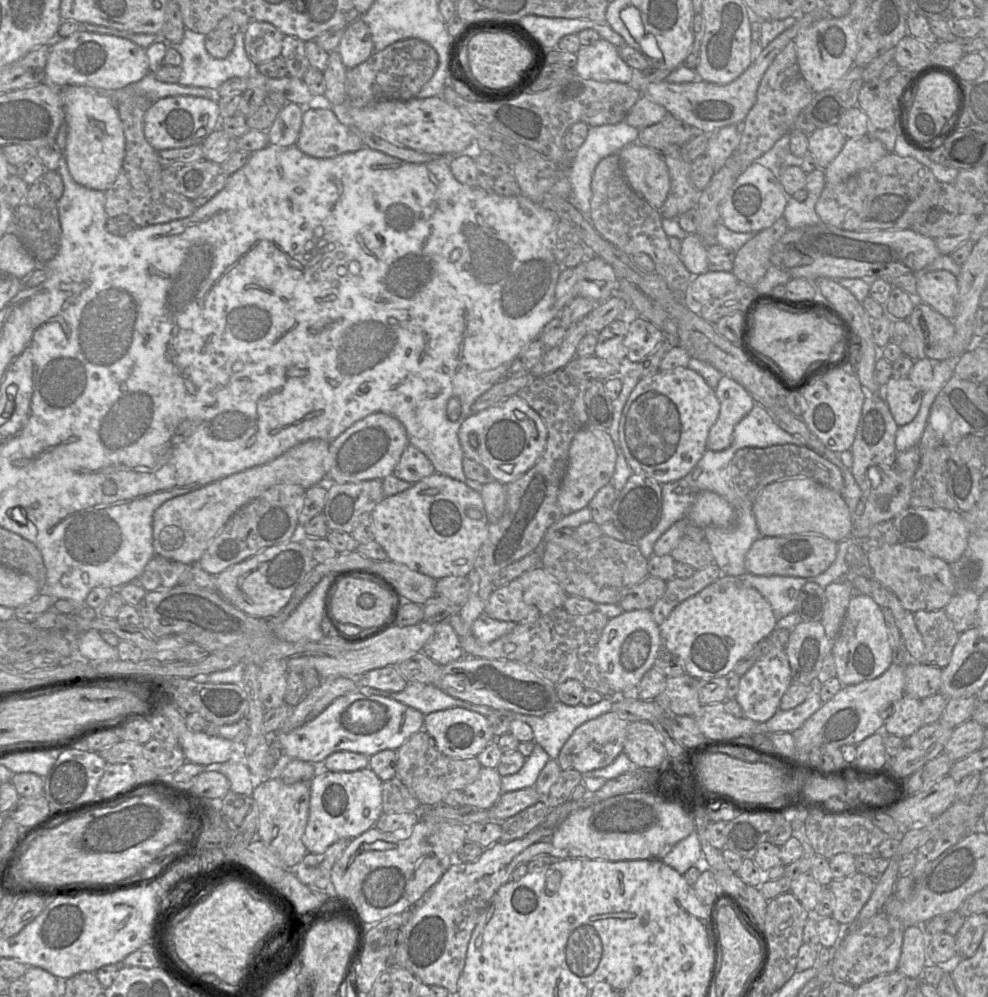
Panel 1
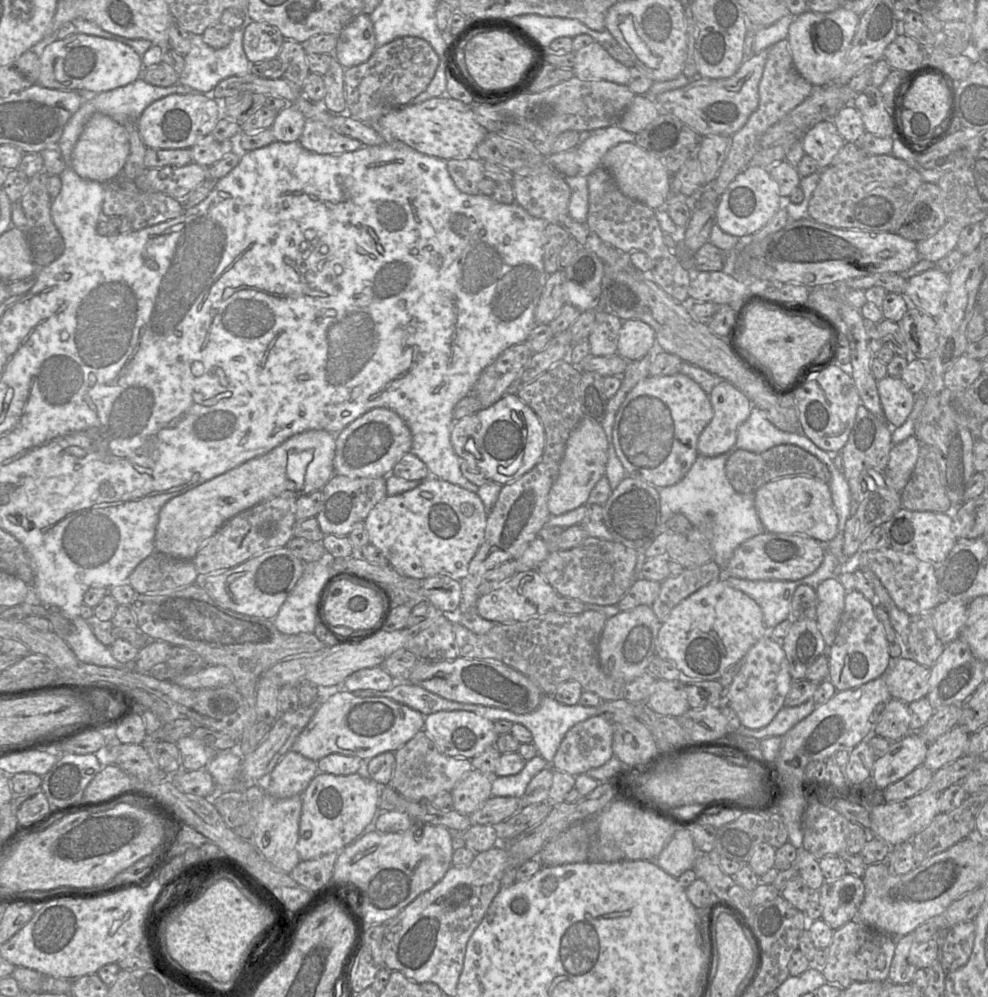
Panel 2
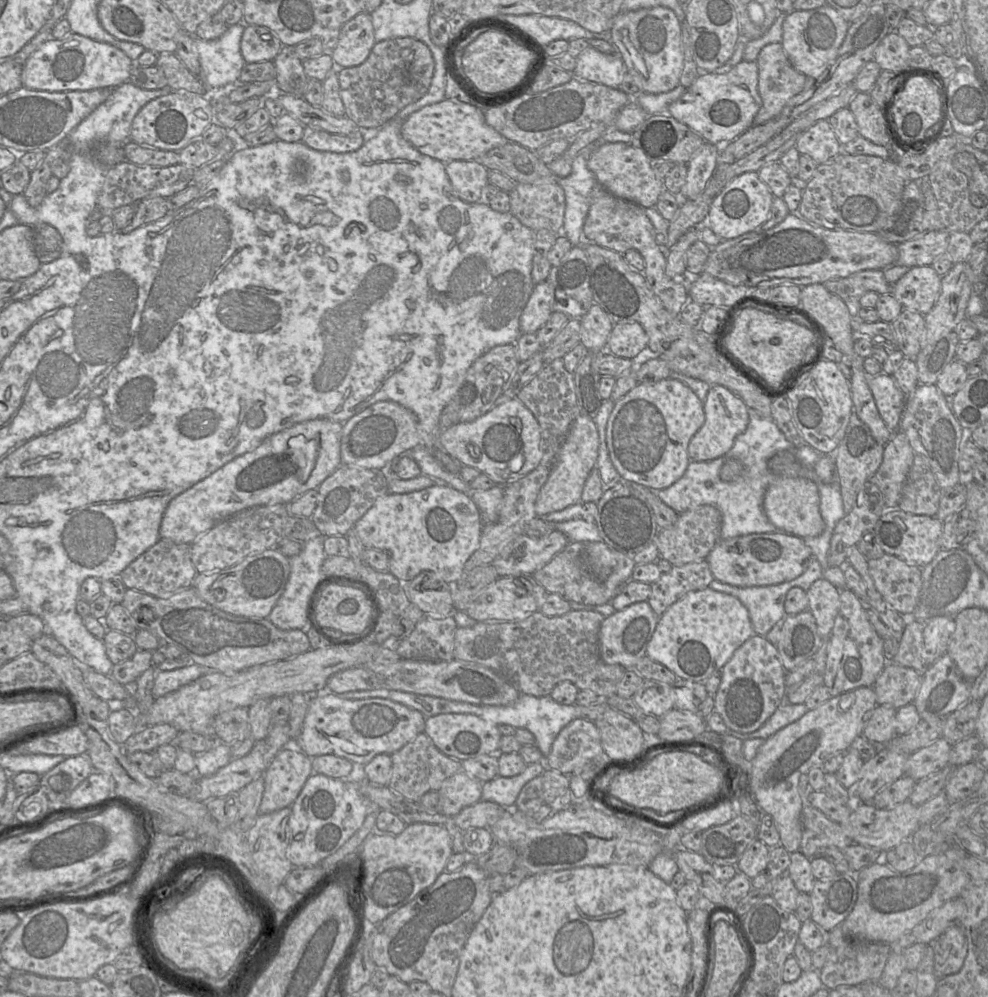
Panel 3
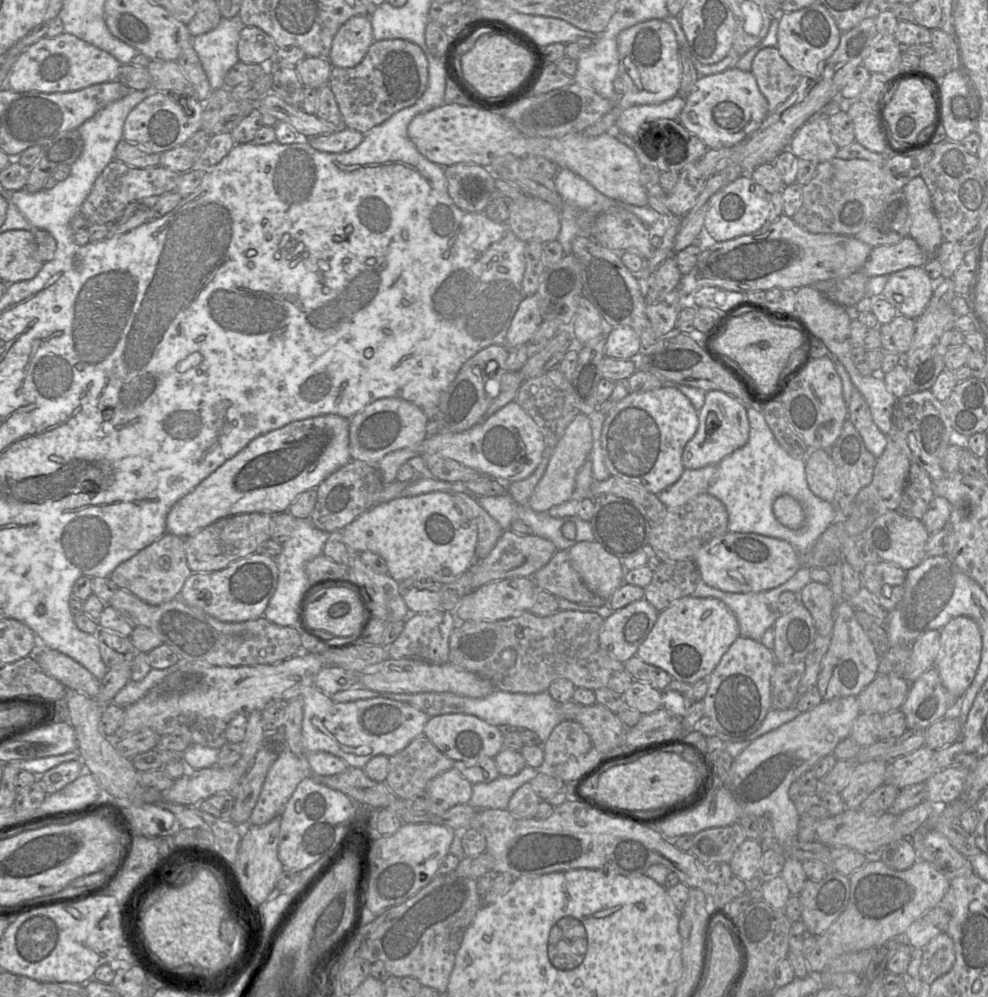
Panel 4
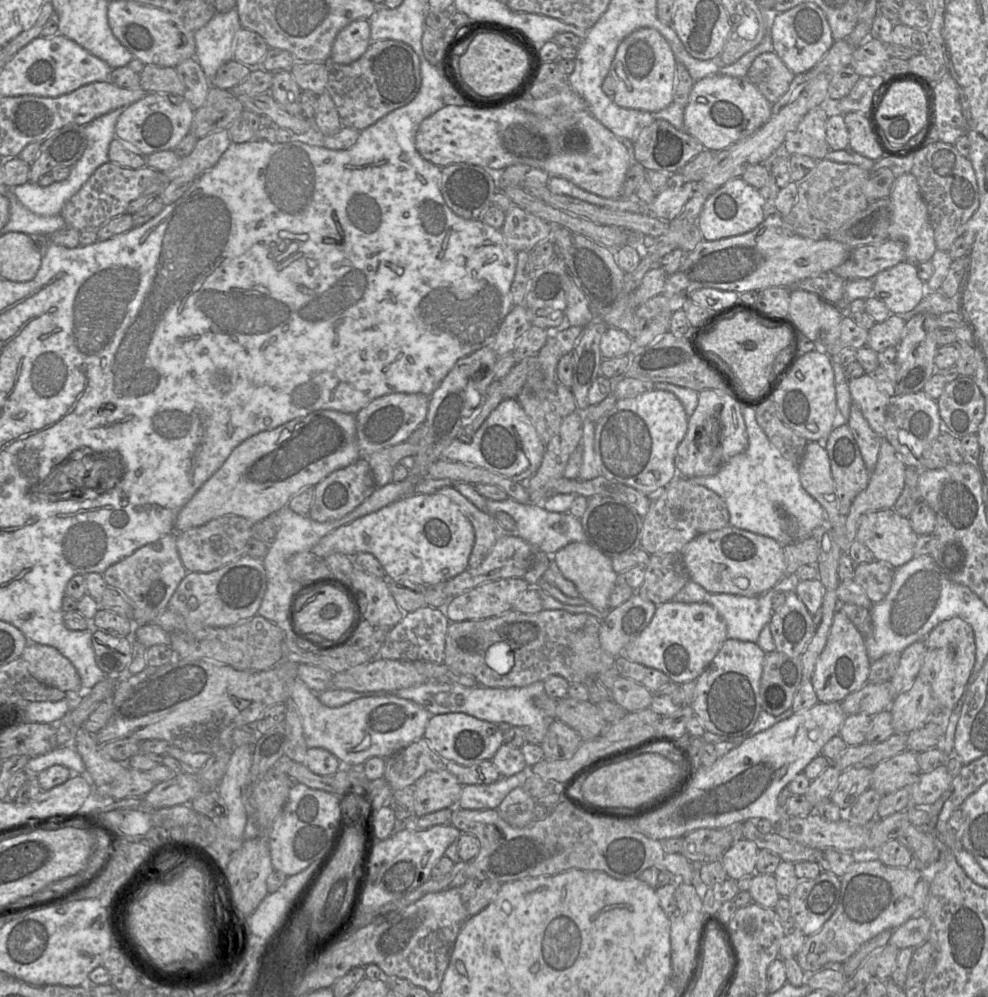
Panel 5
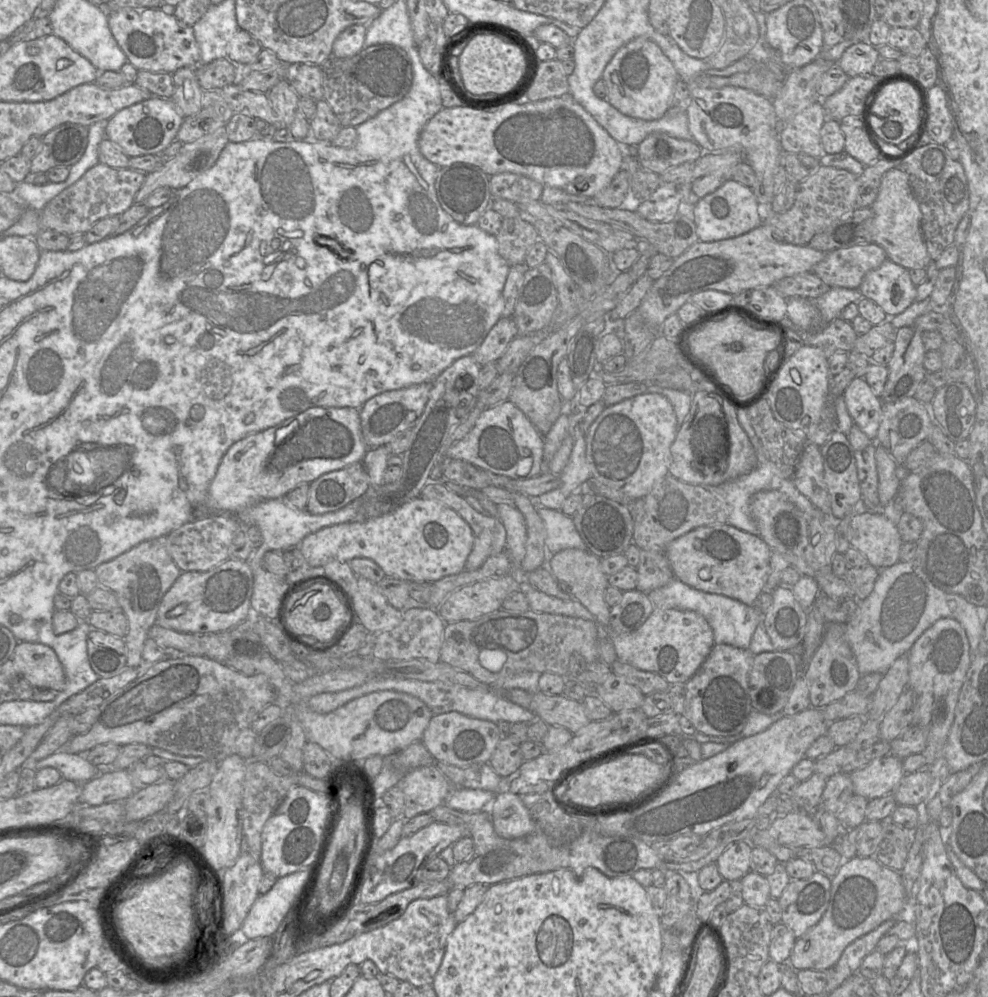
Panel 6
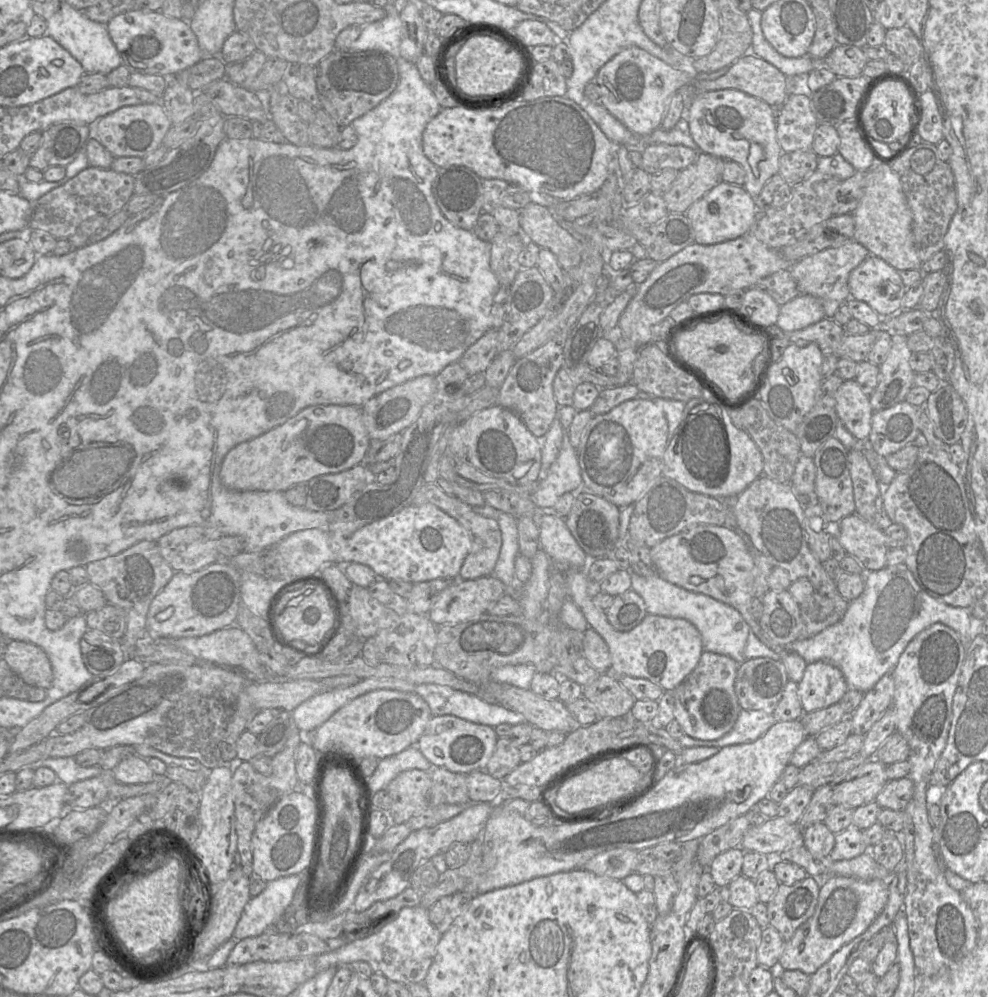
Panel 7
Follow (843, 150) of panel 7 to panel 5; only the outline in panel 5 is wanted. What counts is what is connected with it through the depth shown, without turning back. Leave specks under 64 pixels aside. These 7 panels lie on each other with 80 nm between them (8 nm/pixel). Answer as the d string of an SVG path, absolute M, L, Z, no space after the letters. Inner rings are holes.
M847 113L844 121L849 133L849 148L874 161L883 157L865 114Z

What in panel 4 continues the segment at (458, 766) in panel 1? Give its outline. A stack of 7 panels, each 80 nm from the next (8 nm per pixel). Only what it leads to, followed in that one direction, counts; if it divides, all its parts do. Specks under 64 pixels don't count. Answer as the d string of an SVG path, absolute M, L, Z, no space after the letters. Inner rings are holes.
M424 734L388 760L384 783L404 800L422 792L433 778L454 767L454 761L442 754Z

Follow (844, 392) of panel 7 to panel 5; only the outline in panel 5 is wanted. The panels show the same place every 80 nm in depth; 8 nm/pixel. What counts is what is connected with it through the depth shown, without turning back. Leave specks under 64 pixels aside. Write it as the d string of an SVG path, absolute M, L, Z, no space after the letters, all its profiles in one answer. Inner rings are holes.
M870 374L848 381L852 402L859 406L871 429L885 437L886 408L890 397L878 389Z

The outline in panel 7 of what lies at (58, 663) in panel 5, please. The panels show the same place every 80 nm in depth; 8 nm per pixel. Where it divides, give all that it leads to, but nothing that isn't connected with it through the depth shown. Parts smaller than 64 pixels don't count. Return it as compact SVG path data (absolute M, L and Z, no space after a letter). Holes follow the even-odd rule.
M12 640L4 660L25 683L47 690L53 681L53 671L45 651L32 643Z

